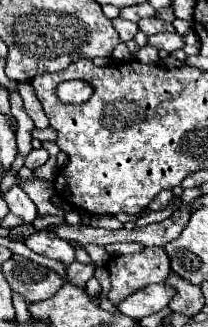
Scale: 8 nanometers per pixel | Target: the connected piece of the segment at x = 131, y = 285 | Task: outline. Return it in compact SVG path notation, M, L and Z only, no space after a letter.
M155 247L155 251L147 251L147 255L111 257L107 267L111 271L111 303L119 303L119 299L125 299L145 285L165 281L171 271L167 253L159 247Z

